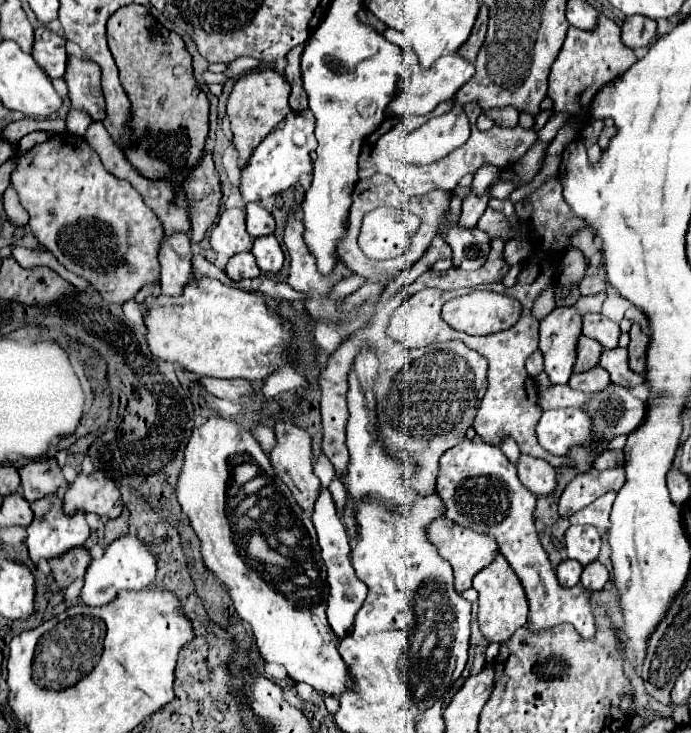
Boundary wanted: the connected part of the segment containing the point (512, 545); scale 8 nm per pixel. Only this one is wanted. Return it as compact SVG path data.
M463 439L459 445L455 445L455 449L449 449L439 461L437 493L445 503L447 519L497 539L503 557L509 561L525 589L529 603L529 631L541 633L555 625L571 623L583 637L593 637L595 623L589 601L591 591L585 587L563 589L559 585L533 525L537 497L519 481L515 465L509 463L499 447L491 447L483 441Z

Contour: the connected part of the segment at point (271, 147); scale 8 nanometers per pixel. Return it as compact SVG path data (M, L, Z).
M311 109L291 111L283 123L285 125L277 127L263 139L263 143L255 149L253 157L249 159L247 167L241 169L241 195L245 203L259 201L279 191L285 191L293 187L303 173L311 173L313 169L311 153L317 149L317 139L313 135L315 119Z

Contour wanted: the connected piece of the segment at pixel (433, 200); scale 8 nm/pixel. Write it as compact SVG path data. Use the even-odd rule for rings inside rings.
M431 191L423 197L413 197L413 215L417 215L421 219L421 225L415 231L415 235L411 237L407 251L403 253L403 257L407 261L415 263L427 251L429 243L437 235L439 219L447 211L447 197L449 195L451 193L447 193L447 191Z

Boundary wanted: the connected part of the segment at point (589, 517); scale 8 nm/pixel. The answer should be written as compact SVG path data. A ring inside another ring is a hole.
M615 491L601 495L591 505L587 505L581 511L571 515L569 517L570 524L593 525L599 529L601 535L605 535L609 531L609 513L611 513L611 505L613 505L615 497L617 497Z

